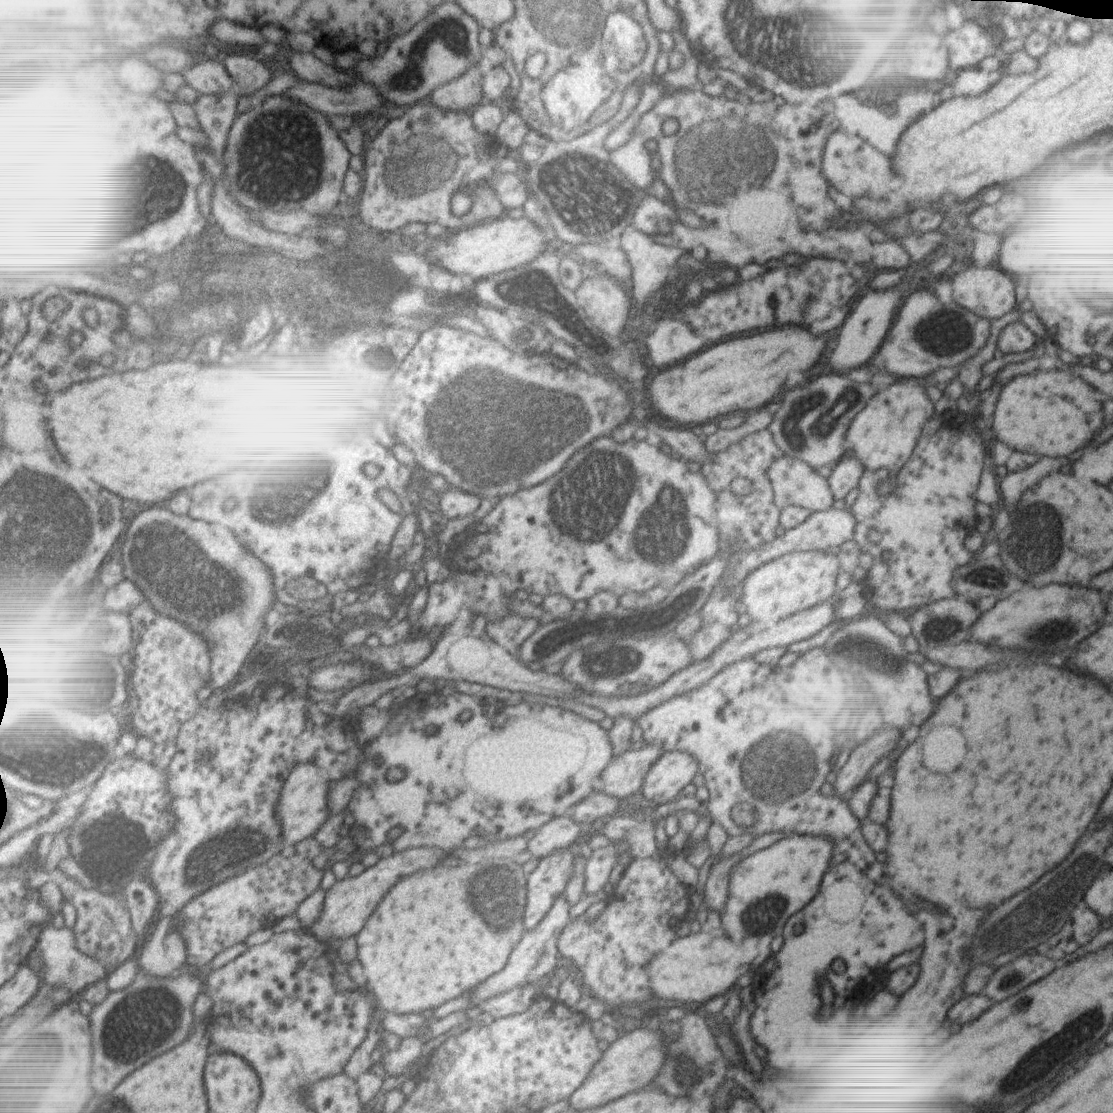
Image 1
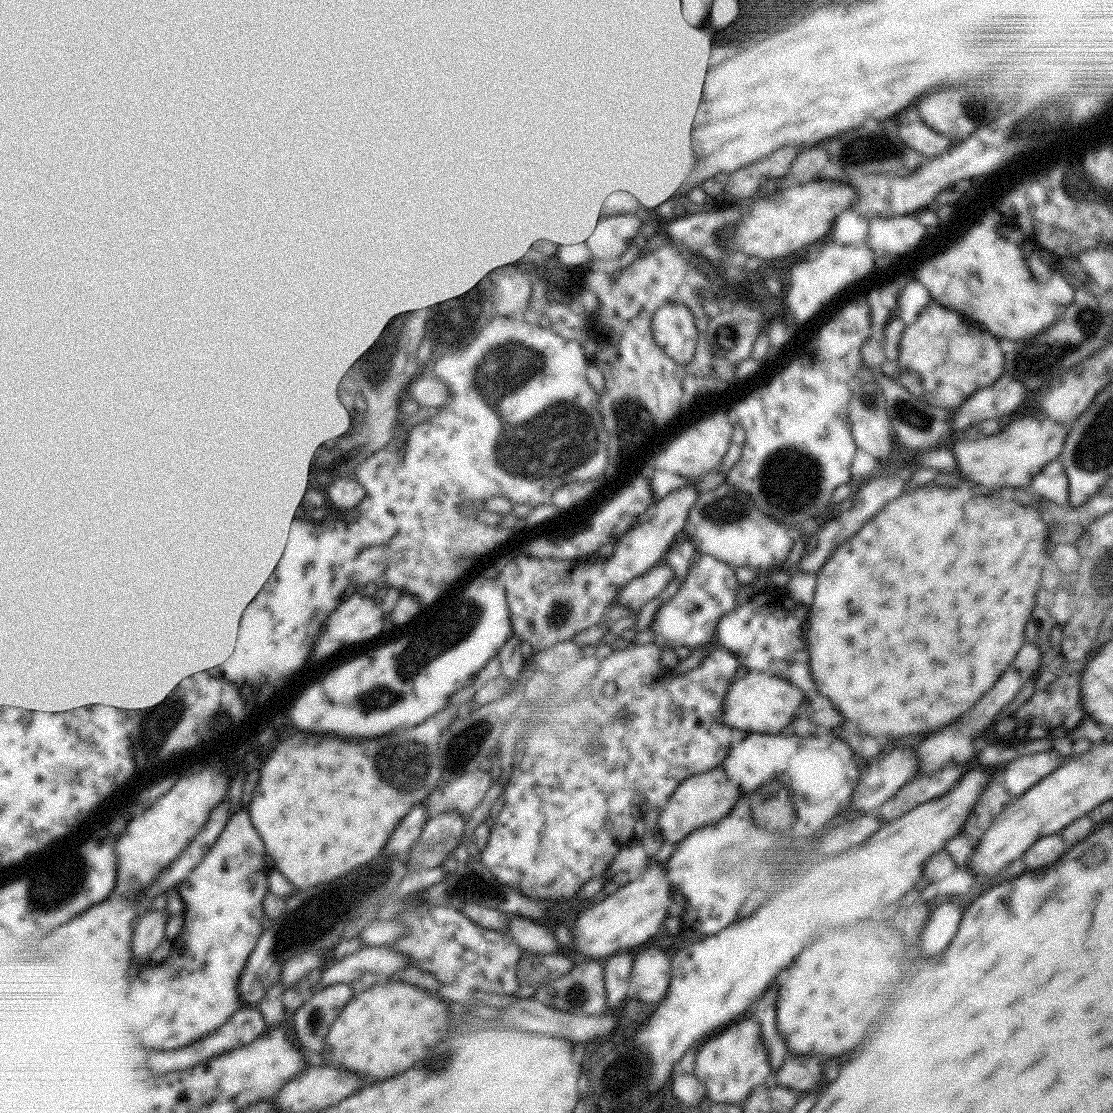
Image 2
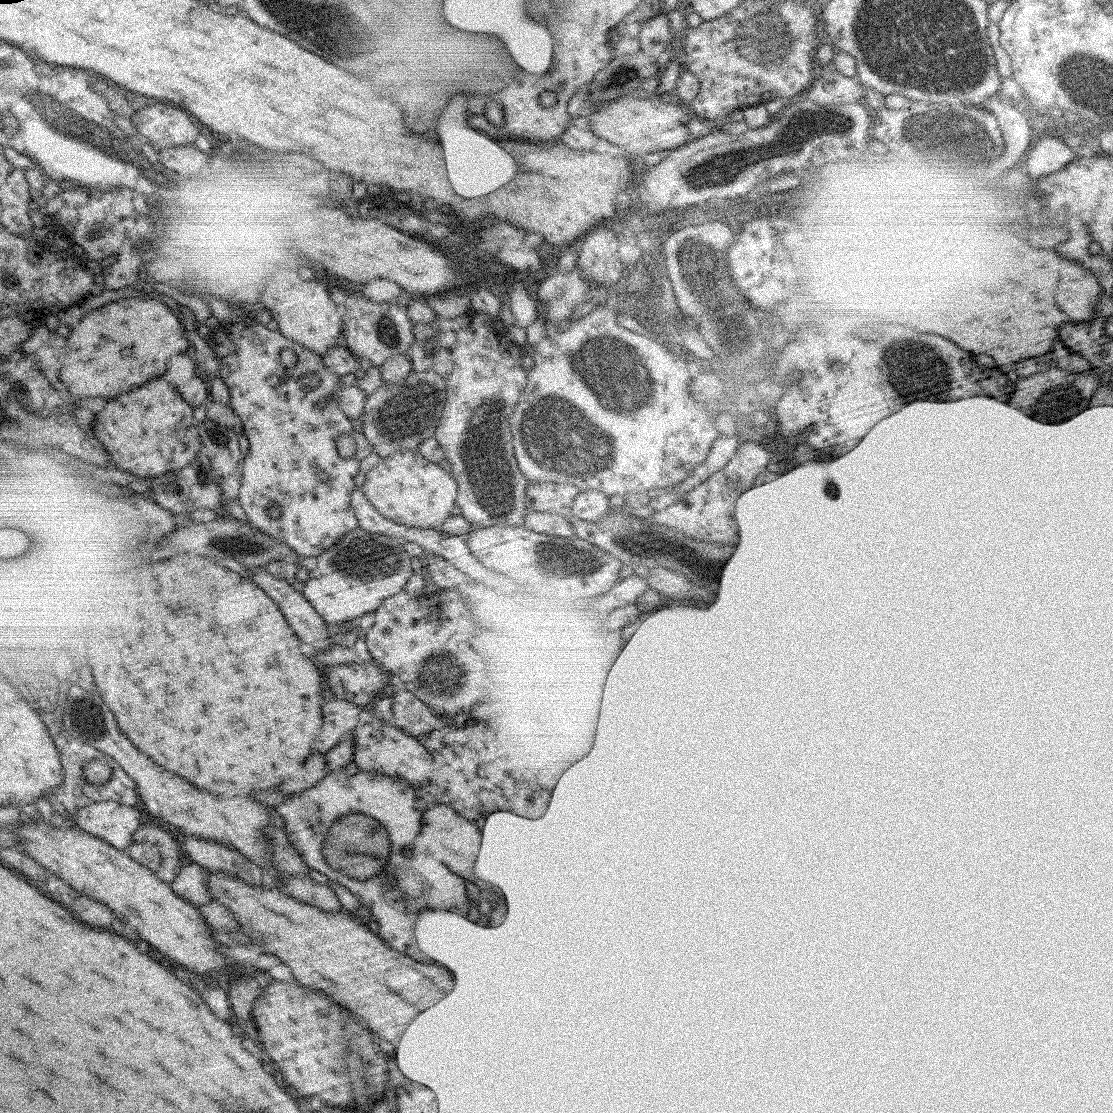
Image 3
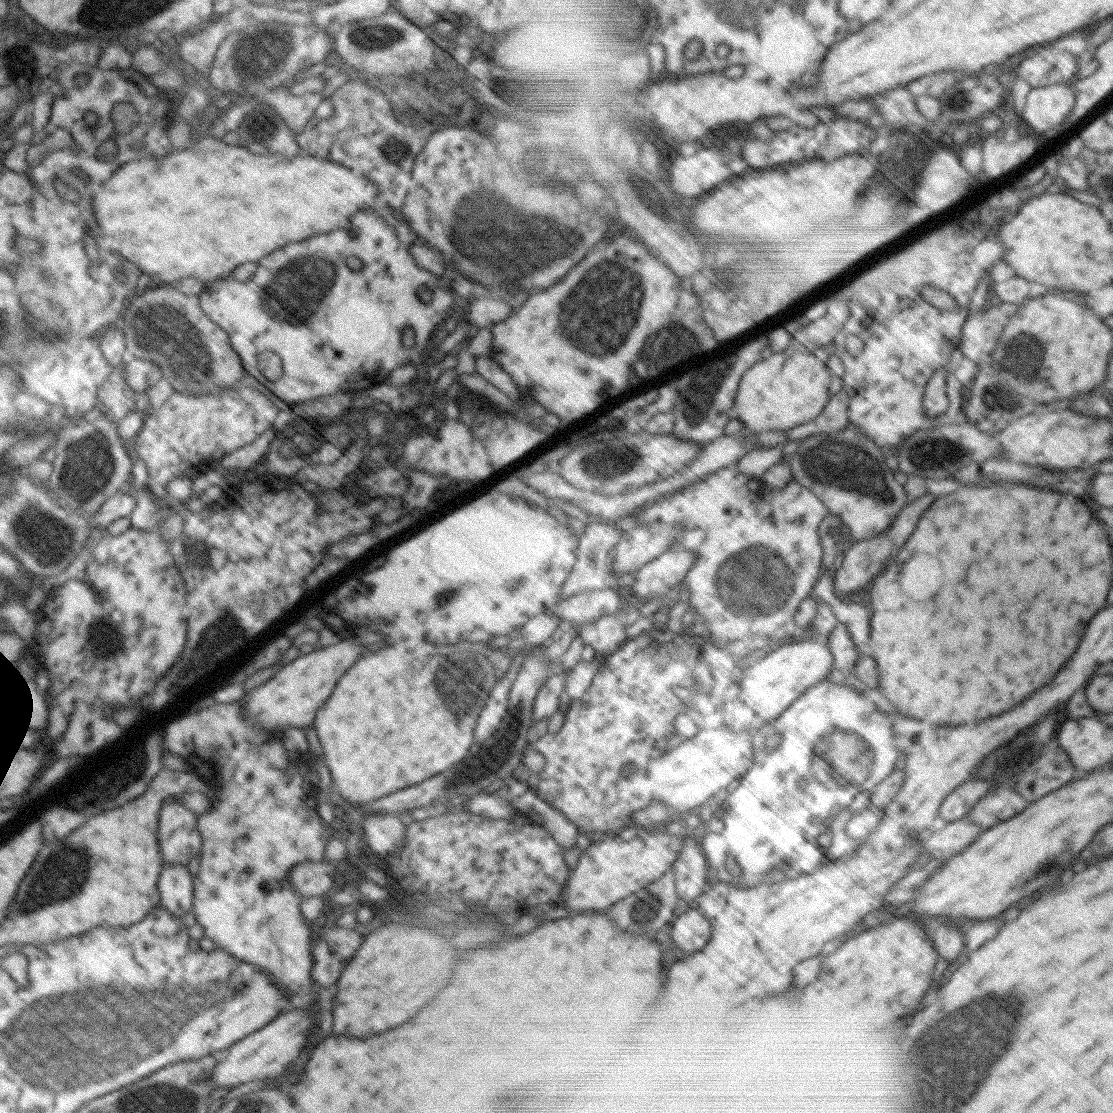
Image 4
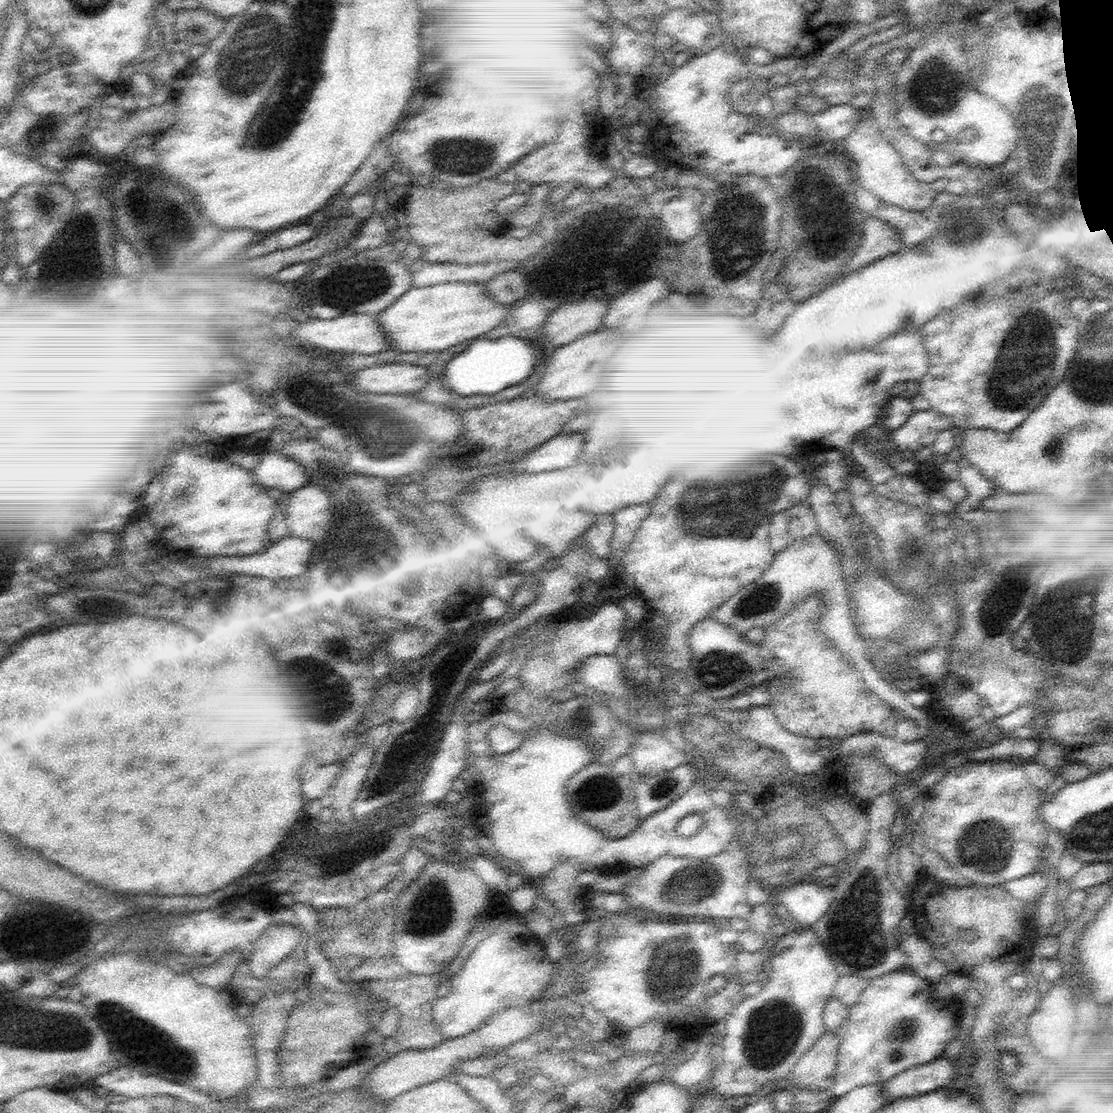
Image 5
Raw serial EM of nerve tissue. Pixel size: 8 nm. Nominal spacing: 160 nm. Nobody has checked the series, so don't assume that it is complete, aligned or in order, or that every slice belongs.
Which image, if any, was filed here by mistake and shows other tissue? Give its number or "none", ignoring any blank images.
5

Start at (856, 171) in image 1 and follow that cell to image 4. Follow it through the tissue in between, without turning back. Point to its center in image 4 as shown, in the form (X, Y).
(864, 3)

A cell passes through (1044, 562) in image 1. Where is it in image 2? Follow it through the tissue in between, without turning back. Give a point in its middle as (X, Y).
(926, 370)

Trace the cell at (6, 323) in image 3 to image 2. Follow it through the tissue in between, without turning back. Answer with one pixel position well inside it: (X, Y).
(1104, 268)

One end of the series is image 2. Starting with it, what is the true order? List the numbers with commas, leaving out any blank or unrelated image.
2, 3, 4, 1

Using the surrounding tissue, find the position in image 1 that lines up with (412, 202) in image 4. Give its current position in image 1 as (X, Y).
(399, 396)

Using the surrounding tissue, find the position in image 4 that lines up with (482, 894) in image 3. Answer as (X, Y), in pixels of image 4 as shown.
(720, 801)

